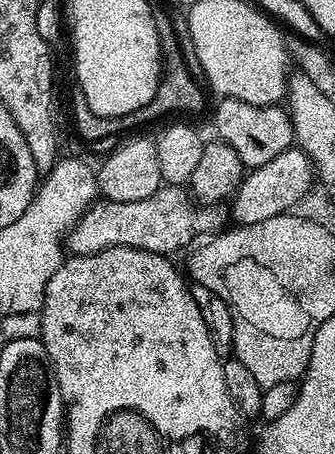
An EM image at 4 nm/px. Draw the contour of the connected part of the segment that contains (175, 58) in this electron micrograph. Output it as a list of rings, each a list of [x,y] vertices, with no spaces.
[[[168,19],[168,21],[155,21],[155,31],[159,35],[159,47],[162,47],[163,45],[165,45],[165,52],[163,54],[161,54],[162,58],[163,58],[163,64],[162,64],[162,67],[161,67],[161,81],[157,85],[157,90],[155,91],[155,95],[151,99],[151,103],[147,103],[143,107],[139,107],[139,111],[131,111],[131,115],[115,115],[114,117],[108,117],[107,115],[95,115],[95,111],[91,111],[91,107],[87,107],[87,99],[85,97],[82,97],[80,95],[74,96],[75,99],[73,101],[73,125],[74,125],[75,128],[77,128],[77,133],[78,133],[79,136],[82,137],[83,140],[85,140],[85,141],[105,141],[105,140],[108,139],[108,137],[119,136],[120,133],[129,133],[130,132],[129,134],[132,134],[134,131],[137,131],[137,130],[132,131],[132,129],[137,129],[137,128],[140,127],[140,125],[149,125],[149,124],[152,123],[152,121],[157,121],[157,120],[160,119],[160,117],[167,116],[168,113],[177,113],[177,112],[197,113],[197,112],[200,111],[201,108],[204,107],[206,90],[204,88],[202,88],[203,90],[201,90],[200,87],[197,86],[197,81],[196,81],[195,78],[193,78],[194,70],[192,68],[190,68],[190,66],[185,64],[185,60],[183,59],[183,55],[179,51],[179,43],[175,39],[175,31],[172,31],[172,33],[169,33],[169,26],[170,25],[171,25],[171,19]]]

